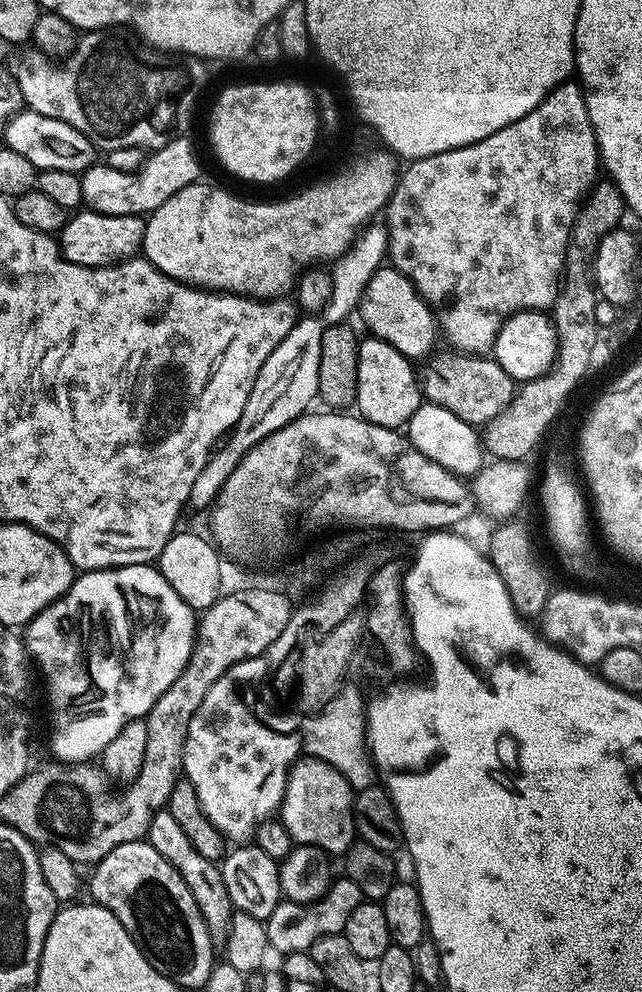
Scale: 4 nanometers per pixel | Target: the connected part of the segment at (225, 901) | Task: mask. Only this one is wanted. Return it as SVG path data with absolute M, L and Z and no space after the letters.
M161 810L154 814L146 843L154 846L154 850L158 850L158 854L162 854L162 858L166 858L166 862L170 862L170 866L174 866L174 870L178 870L178 874L182 874L186 886L190 886L190 894L194 894L194 902L198 902L198 910L204 913L206 930L210 930L210 938L216 936L212 941L213 945L224 946L230 934L234 908L232 896L228 893L228 883L220 873L220 864L198 854L194 842L190 842L190 838L186 838L186 830L182 830L182 826L178 826L174 814L170 814L167 810Z

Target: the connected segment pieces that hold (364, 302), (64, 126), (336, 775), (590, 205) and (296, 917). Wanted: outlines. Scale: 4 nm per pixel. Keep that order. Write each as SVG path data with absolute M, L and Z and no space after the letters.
M382 266L376 271L374 278L370 278L364 296L358 305L358 316L364 319L365 326L372 331L369 333L375 339L390 342L390 346L394 346L394 350L398 350L403 356L409 358L425 357L433 351L432 343L435 342L436 336L438 340L438 320L433 309L420 297L411 280L406 279L398 269L391 266Z
M32 109L22 110L15 114L9 121L4 133L4 142L7 147L24 158L30 158L30 162L39 171L46 169L70 170L80 174L87 168L91 168L97 161L98 150L95 141L78 131L76 127L60 119L47 118Z
M305 755L288 770L284 800L278 818L297 845L312 844L329 854L343 854L357 839L357 817L352 817L354 789L347 778L332 765L317 757Z
M610 180L597 183L585 199L572 228L561 290L552 307L557 334L556 363L545 375L525 381L507 408L483 427L482 446L489 457L497 460L526 459L592 364L594 349L600 340L596 326L600 303L600 295L596 291L597 252L602 238L623 223L624 212L626 216L624 196Z
M345 876L335 879L325 896L310 904L282 900L272 909L265 921L269 945L282 954L309 951L318 938L343 933L351 911L356 910L363 900L358 884Z

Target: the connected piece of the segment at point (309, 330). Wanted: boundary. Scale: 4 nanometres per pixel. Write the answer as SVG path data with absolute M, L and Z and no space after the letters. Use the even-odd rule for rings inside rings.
M323 309L320 318L304 316L297 319L289 334L282 338L278 346L271 351L270 357L266 358L255 378L251 396L246 398L245 409L242 410L240 419L225 439L226 445L222 444L209 455L206 466L193 483L190 498L187 499L187 511L205 513L215 503L221 486L237 468L241 458L258 442L303 415L311 407L310 402L317 399L322 334L326 327L324 322L328 318L328 311ZM192 500L196 500L196 504L192 504Z

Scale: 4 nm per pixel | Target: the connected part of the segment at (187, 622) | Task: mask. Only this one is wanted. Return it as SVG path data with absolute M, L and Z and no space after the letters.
M131 564L121 568L100 568L97 572L81 571L72 581L68 588L68 593L59 596L46 610L42 610L23 629L22 639L27 655L31 657L40 667L40 672L44 675L44 688L48 691L48 708L52 711L52 752L61 765L82 764L99 757L106 746L110 746L110 741L116 737L118 730L126 726L131 720L139 720L147 717L149 710L170 690L170 686L179 676L184 673L188 666L188 659L192 653L192 645L196 643L196 626L198 623L197 613L178 594L174 594L174 586L162 578L159 567L152 564Z

